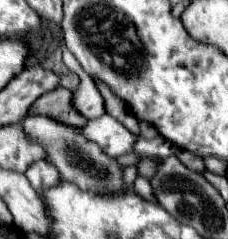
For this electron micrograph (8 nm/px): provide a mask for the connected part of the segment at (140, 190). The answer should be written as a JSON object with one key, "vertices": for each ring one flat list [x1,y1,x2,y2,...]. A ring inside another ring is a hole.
{"vertices":[[137,176,137,178,135,178,135,182,133,182,133,190,135,190,139,196,143,196,145,200,155,202,155,196,153,196,153,192,151,192,151,184,149,184,149,180,147,180,147,178]]}

